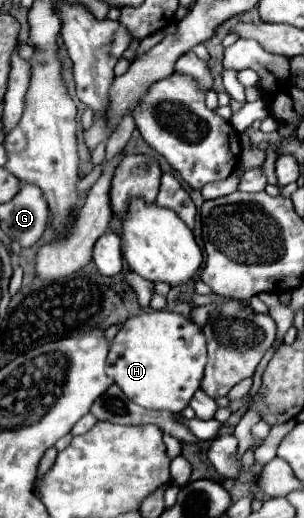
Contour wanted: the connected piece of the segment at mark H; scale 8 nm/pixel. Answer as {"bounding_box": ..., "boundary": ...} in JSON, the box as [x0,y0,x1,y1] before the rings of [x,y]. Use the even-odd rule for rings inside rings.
{"bounding_box":[106,310,206,412],"boundary":[[[154,310],[146,314],[138,314],[128,318],[118,334],[114,336],[106,360],[106,374],[120,386],[120,390],[138,406],[148,410],[168,410],[168,412],[182,412],[194,392],[200,388],[200,380],[206,366],[206,342],[202,330],[182,314]]]}

